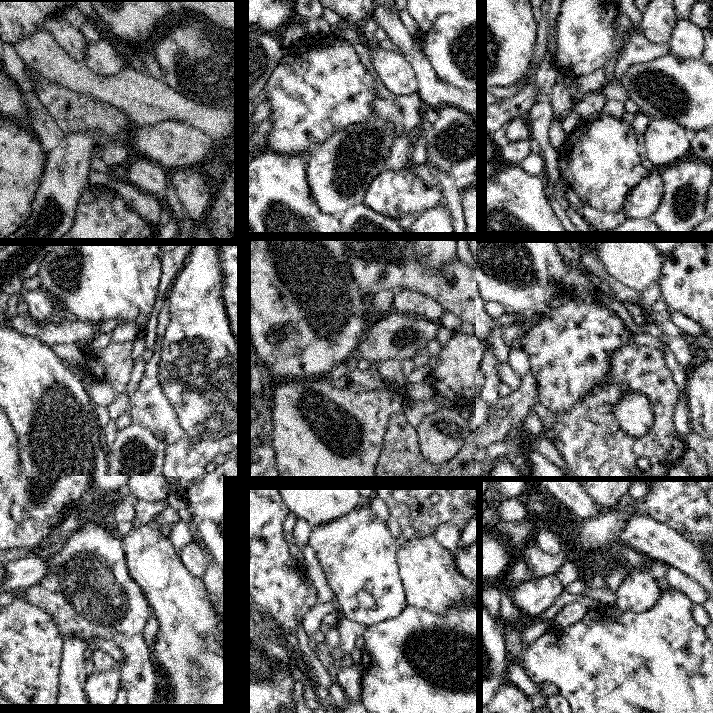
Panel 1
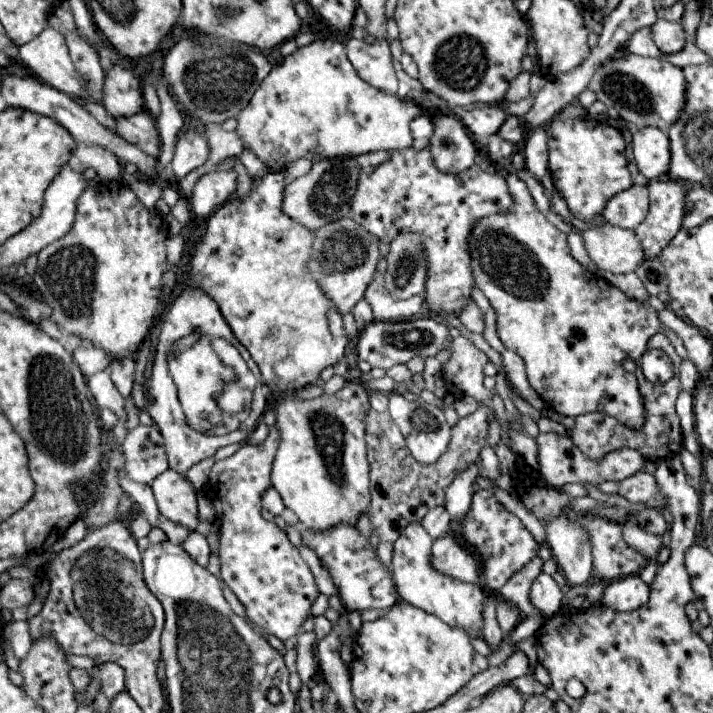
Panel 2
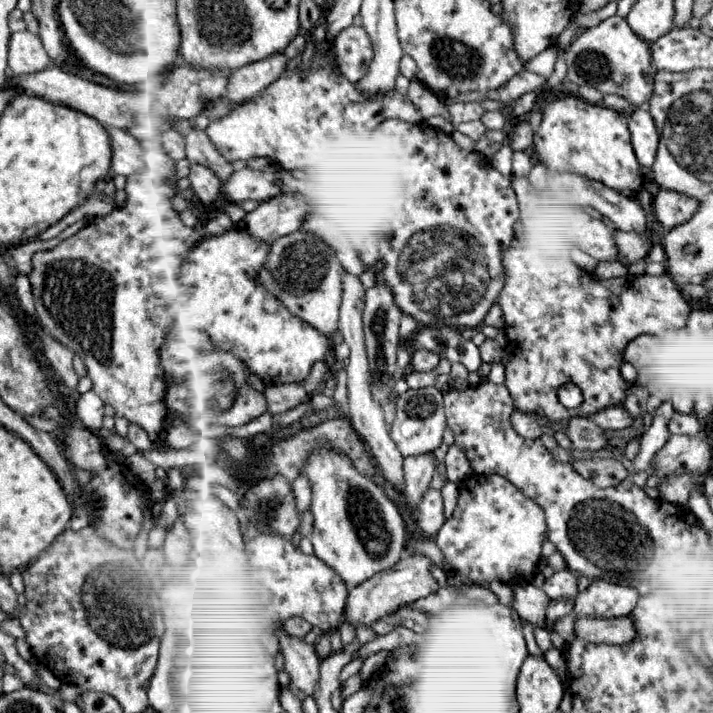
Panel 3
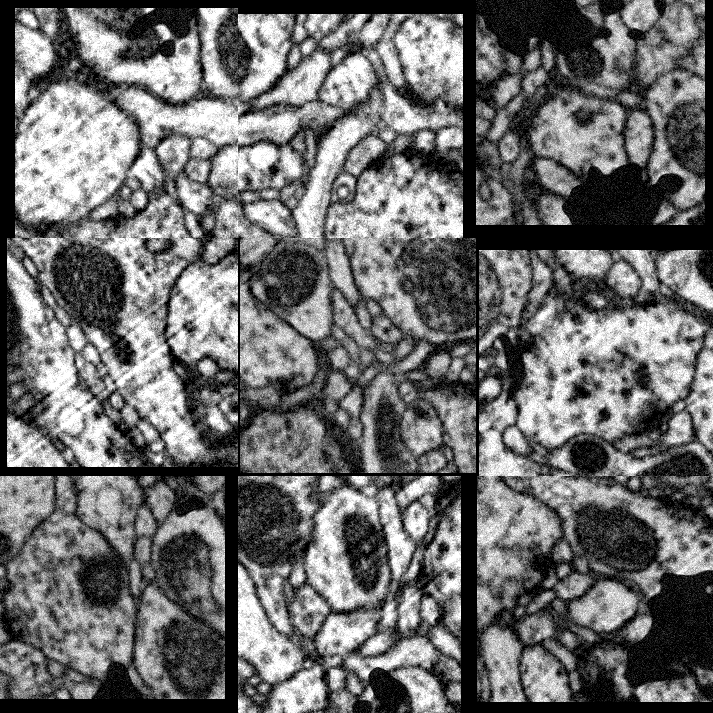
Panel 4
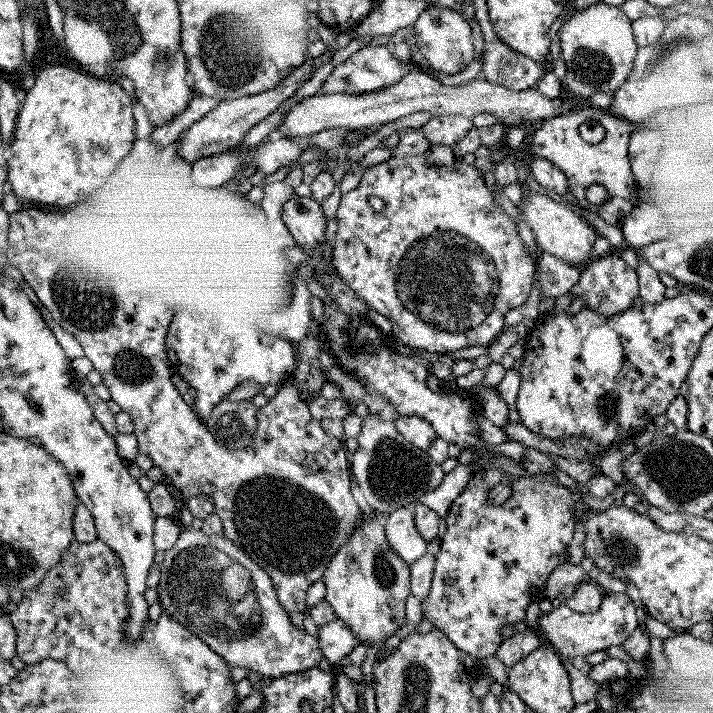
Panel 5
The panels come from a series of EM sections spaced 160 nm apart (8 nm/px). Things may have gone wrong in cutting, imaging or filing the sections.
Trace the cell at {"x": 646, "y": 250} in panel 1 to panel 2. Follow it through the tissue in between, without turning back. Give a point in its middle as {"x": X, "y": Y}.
{"x": 614, "y": 250}

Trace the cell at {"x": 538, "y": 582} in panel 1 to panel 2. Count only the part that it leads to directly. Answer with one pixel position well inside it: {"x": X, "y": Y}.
{"x": 545, "y": 595}

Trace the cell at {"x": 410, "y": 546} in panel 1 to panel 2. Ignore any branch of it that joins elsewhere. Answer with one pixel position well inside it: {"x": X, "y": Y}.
{"x": 461, "y": 605}

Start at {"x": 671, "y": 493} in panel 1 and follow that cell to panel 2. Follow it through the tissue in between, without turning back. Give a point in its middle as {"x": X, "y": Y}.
{"x": 641, "y": 488}

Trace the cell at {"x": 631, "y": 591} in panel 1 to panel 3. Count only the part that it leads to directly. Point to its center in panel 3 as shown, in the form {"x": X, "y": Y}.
{"x": 602, "y": 599}

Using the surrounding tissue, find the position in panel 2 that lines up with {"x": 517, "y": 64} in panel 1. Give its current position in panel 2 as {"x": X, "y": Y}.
{"x": 506, "y": 72}

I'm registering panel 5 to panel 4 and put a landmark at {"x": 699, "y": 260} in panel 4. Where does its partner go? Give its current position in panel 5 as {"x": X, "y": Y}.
{"x": 696, "y": 248}

